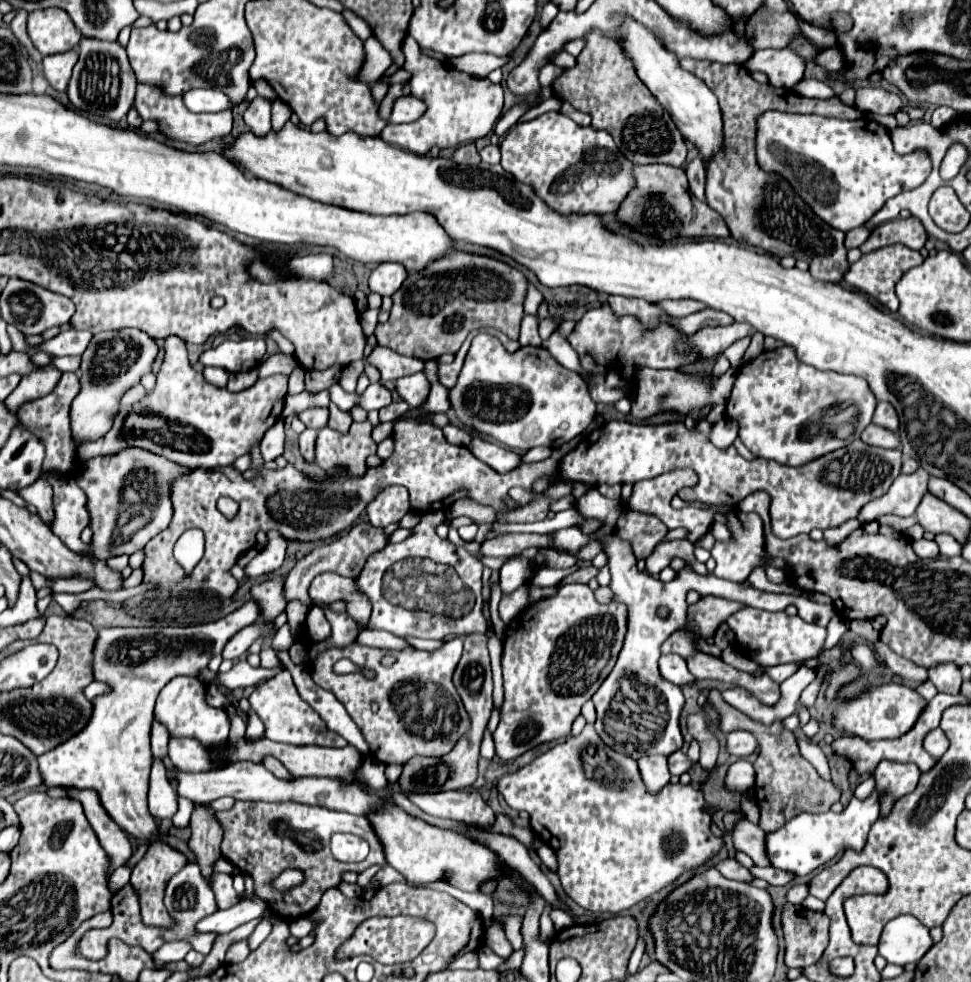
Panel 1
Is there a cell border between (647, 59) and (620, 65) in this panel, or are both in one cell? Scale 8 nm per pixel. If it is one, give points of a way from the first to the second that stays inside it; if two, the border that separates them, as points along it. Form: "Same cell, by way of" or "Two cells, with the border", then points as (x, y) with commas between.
Two cells, with the border (620, 42), (627, 57), (634, 62), (636, 72), (643, 85), (650, 89), (656, 100), (674, 119), (674, 124), (676, 124), (681, 132)

